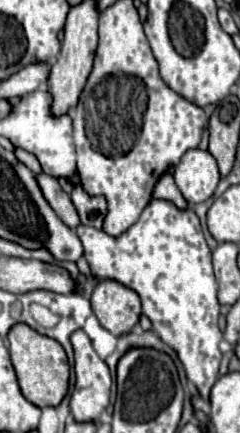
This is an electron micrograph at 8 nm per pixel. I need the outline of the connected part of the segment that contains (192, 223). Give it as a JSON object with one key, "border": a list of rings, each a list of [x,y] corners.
{"border":[[[152,199],[148,207],[142,211],[140,219],[120,237],[110,237],[100,229],[78,225],[76,233],[84,245],[84,257],[92,269],[92,275],[98,279],[114,279],[122,285],[134,289],[142,299],[142,313],[152,321],[152,329],[156,335],[168,343],[180,357],[188,379],[196,385],[200,397],[204,401],[210,399],[210,389],[218,379],[218,367],[222,359],[220,341],[224,339],[218,329],[220,303],[216,299],[216,279],[212,271],[212,255],[204,241],[204,233],[200,221],[192,209],[180,211],[170,201]]]}

